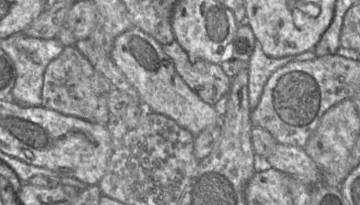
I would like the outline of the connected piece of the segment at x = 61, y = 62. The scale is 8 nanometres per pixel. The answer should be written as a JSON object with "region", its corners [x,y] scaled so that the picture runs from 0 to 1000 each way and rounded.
{"region":[[[208,220],[183,224],[125,337],[114,517],[261,605],[294,610],[306,571],[297,488],[311,434],[308,405],[267,346]]]}

